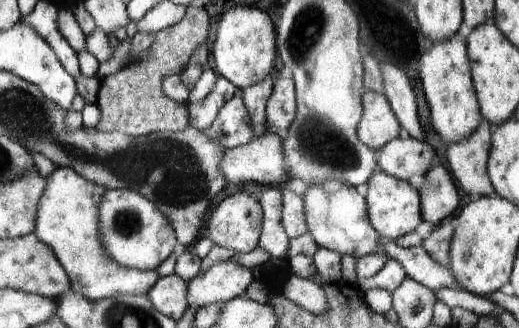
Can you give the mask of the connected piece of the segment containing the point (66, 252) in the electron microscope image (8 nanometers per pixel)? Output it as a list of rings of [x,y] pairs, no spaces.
[[[57,167],[45,179],[45,189],[41,194],[37,208],[34,234],[36,234],[38,240],[41,240],[52,249],[58,262],[64,267],[66,274],[69,276],[71,288],[80,291],[91,301],[111,297],[115,294],[146,295],[160,277],[157,269],[143,271],[129,269],[118,264],[107,251],[107,246],[103,241],[99,210],[107,188],[86,180],[70,167]]]

